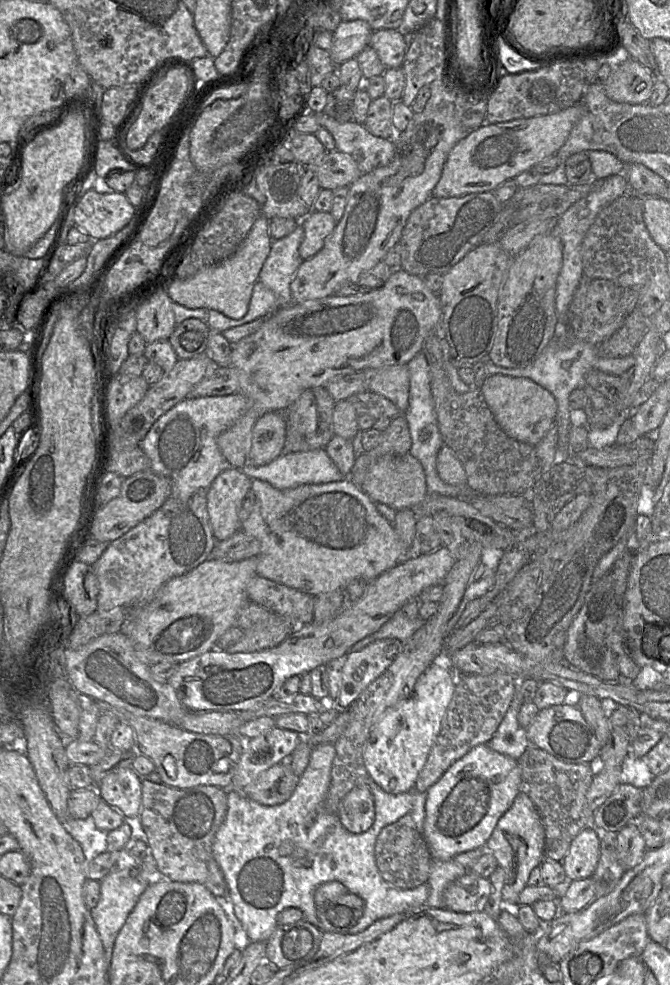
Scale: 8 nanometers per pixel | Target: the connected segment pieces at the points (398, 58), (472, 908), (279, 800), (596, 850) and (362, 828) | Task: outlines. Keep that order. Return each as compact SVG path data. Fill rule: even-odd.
M380 29L370 37L369 46L378 54L386 69L401 67L407 51L405 36L397 29Z
M472 870L449 883L443 893L446 909L454 912L482 912L491 892L489 878L484 878Z
M288 756L267 771L262 772L245 787L243 794L262 805L282 804L291 797L299 780L300 777L292 770L290 756Z
M589 827L581 830L572 840L561 861L569 882L593 875L600 858L601 842L602 833Z
M353 788L340 802L338 815L343 826L351 833L366 832L375 820L375 805L368 788Z

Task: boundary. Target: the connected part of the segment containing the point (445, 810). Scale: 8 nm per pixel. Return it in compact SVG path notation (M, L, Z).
M485 743L455 761L426 791L422 835L431 857L446 861L460 853L485 848L499 819L520 792L520 784L518 760L496 752Z

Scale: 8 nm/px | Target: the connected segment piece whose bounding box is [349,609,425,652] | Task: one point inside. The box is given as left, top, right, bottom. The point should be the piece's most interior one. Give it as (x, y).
(399, 627)

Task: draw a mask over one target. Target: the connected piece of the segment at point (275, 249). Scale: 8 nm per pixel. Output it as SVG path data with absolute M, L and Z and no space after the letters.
M299 222L292 233L272 241L270 253L259 273L258 280L278 298L278 309L292 303L290 285L304 261L299 254L303 238L304 228Z

